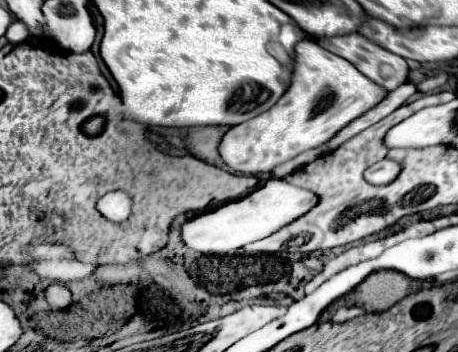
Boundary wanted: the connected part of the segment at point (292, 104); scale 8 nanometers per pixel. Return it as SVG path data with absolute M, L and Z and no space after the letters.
M314 39L298 41L296 47L294 47L294 59L296 59L296 63L294 63L294 69L292 69L290 87L278 99L278 103L274 107L270 107L268 111L260 113L258 117L230 127L222 135L220 145L218 145L218 153L230 169L236 169L238 173L244 173L244 175L268 173L272 167L296 157L298 153L328 143L340 129L350 125L354 119L362 117L366 111L370 111L374 105L378 105L388 95L388 91L384 87L380 87L372 79L364 77L346 59L326 51L324 47L320 47Z

